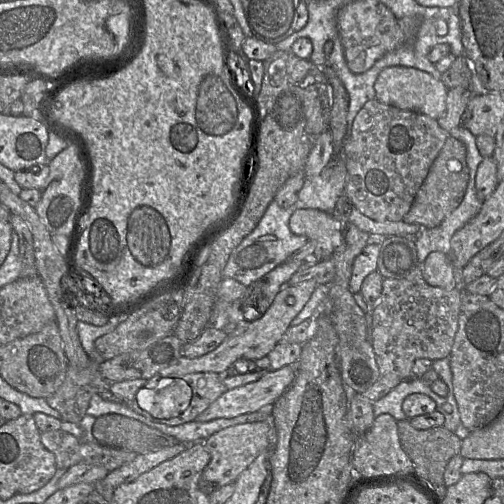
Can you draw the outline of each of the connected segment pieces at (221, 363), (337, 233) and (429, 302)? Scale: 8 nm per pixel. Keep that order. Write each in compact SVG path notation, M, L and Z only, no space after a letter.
M310 279L296 285L284 286L261 317L225 329L227 330L227 337L216 349L197 358L181 356L176 363L165 368L159 375L170 376L171 374L184 375L202 372L222 373L226 372L239 360L251 361L267 356L291 326L291 321L308 302L317 284L315 279Z
M298 209L290 217L289 228L315 242L312 260L329 259L342 243L342 224L327 212L317 209Z
M422 264L416 265L404 278L384 278L380 299L371 315L366 315L380 376L393 373L401 380L408 379L413 377L415 360L449 357L458 330L460 308L461 289L429 285L423 278Z

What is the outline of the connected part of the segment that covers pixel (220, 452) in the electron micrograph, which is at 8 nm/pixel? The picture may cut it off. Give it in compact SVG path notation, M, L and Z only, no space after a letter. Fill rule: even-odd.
M267 421L239 424L218 431L204 441L211 459L199 479L199 489L210 495L220 487L235 483L239 475L248 468L261 452L269 449L269 423Z

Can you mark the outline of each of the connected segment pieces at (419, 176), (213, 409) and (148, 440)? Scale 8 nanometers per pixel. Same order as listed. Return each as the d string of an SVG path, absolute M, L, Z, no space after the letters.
M376 99L367 101L357 113L351 132L349 135L346 132L344 140L344 161L347 169L344 194L354 207L374 221L401 221L410 210L417 191L448 136L449 133L441 128L437 119L414 111L402 110Z
M295 365L271 370L255 382L227 390L196 420L208 422L218 418L235 418L258 411L265 405L274 404L293 383L295 377Z
M119 414L96 418L93 437L102 446L119 448L137 454L155 452L180 443L175 437Z

